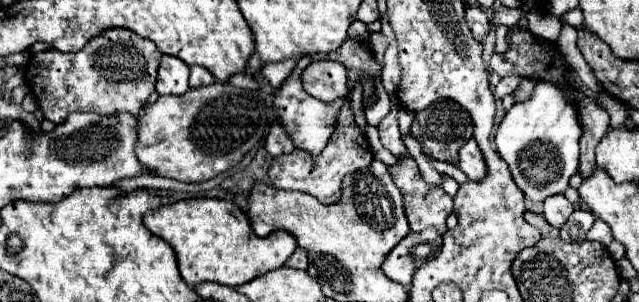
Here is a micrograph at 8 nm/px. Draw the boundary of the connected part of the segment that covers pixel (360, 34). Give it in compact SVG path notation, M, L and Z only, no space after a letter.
M354 20L354 22L350 24L348 36L350 36L350 38L356 38L356 40L368 40L368 38L370 38L368 24L362 24L360 20Z

